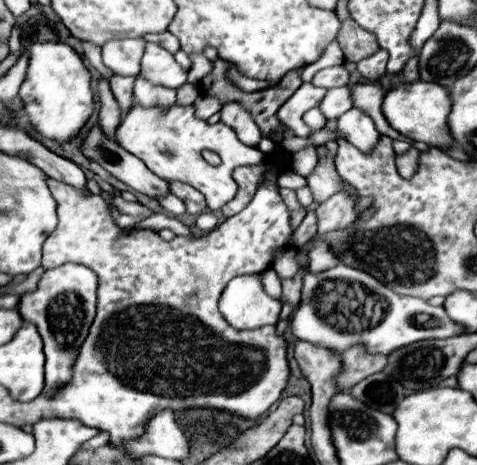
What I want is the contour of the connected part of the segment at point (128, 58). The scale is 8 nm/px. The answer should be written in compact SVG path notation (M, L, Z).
M110 40L102 46L102 60L106 68L120 76L136 76L144 54L144 40Z

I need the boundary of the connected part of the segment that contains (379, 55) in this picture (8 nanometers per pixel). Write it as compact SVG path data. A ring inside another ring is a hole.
M378 50L376 54L360 60L356 66L358 66L358 72L360 72L366 80L378 82L378 80L386 74L386 60L388 60L388 54L384 54L382 50Z

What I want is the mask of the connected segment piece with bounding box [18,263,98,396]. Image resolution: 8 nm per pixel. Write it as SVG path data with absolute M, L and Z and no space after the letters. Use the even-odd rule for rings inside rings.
M66 263L58 268L46 270L34 292L20 296L18 312L20 316L38 328L44 340L46 354L46 388L42 394L52 396L58 386L70 380L72 364L78 356L78 348L88 336L88 328L96 316L96 276L90 268L81 264ZM72 296L72 298L62 298Z

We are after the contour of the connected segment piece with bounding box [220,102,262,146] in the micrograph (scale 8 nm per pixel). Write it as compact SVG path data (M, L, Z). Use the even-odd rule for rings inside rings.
M228 102L220 110L220 114L222 114L222 122L226 126L230 126L244 144L256 146L260 142L262 132L258 128L258 124L252 120L252 114L240 102Z

